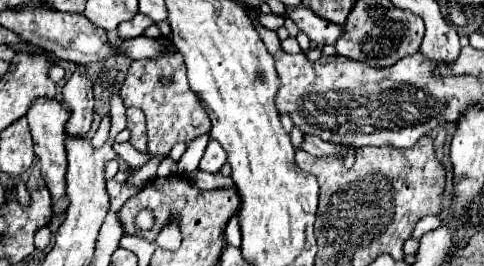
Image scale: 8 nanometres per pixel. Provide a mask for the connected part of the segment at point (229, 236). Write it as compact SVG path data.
M232 215L230 221L226 223L226 227L224 227L224 239L232 247L240 247L240 225L238 225L236 215Z

